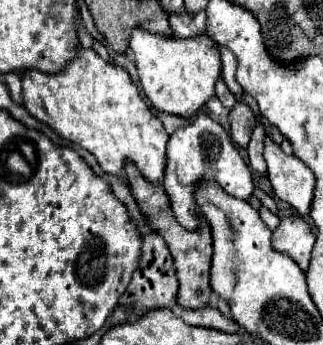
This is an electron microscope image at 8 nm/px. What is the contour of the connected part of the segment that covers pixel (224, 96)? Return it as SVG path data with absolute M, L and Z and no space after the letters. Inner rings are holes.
M222 76L219 77L215 84L215 93L221 103L224 104L223 106L229 110L231 110L237 102L234 95L229 91L226 84L224 83Z

